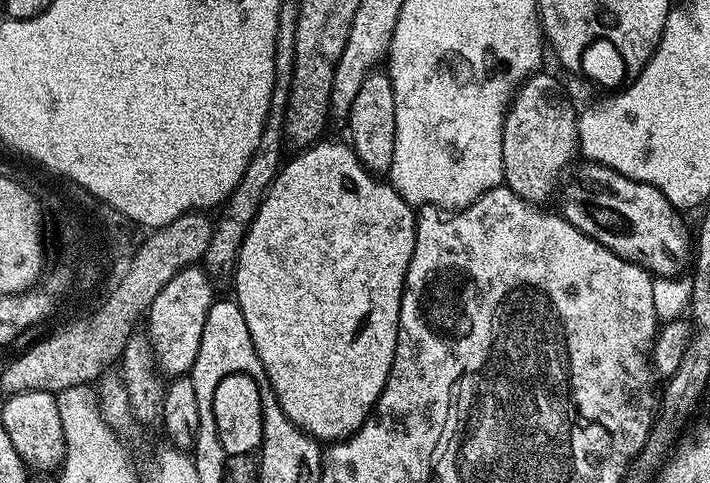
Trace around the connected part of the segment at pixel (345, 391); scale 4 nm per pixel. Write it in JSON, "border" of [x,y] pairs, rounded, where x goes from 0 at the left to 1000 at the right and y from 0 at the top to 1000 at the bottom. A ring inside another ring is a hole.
{"border":[[[462,286],[413,321],[413,331],[399,342],[385,369],[377,400],[366,422],[366,431],[349,472],[345,497],[339,505],[330,561],[332,631],[346,658],[346,683],[352,683],[352,700],[358,708],[358,725],[375,766],[375,783],[407,870],[446,913],[477,915],[499,901],[511,882],[513,867],[524,851],[524,839],[532,832],[538,807],[546,789],[549,758],[555,749],[555,725],[561,708],[561,675],[563,673],[563,636],[569,607],[572,559],[577,551],[577,534],[583,526],[586,499],[586,439],[582,424],[558,400],[551,379],[538,375],[517,348],[510,346],[507,329],[489,296],[466,298]]]}

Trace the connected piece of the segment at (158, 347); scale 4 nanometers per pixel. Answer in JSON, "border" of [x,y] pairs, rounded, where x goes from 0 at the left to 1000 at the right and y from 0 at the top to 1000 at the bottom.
{"border":[[[286,553],[259,555],[245,567],[245,576],[234,584],[234,592],[228,592],[223,617],[217,617],[217,625],[210,634],[206,648],[206,694],[210,716],[214,718],[218,760],[227,772],[238,770],[238,781],[242,783],[269,772],[285,708],[290,650],[301,619],[299,594],[300,582]]]}

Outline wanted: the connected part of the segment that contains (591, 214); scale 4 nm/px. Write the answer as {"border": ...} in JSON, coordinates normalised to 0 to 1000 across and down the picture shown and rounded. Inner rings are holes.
{"border":[[[832,335],[820,340],[794,398],[794,453],[801,455],[820,484],[837,493],[870,526],[870,534],[907,555],[920,573],[956,573],[968,547],[970,553],[977,530],[977,489],[975,480],[969,482],[969,472],[958,449],[962,447],[959,433],[951,431],[920,383],[889,373],[854,342]]]}

